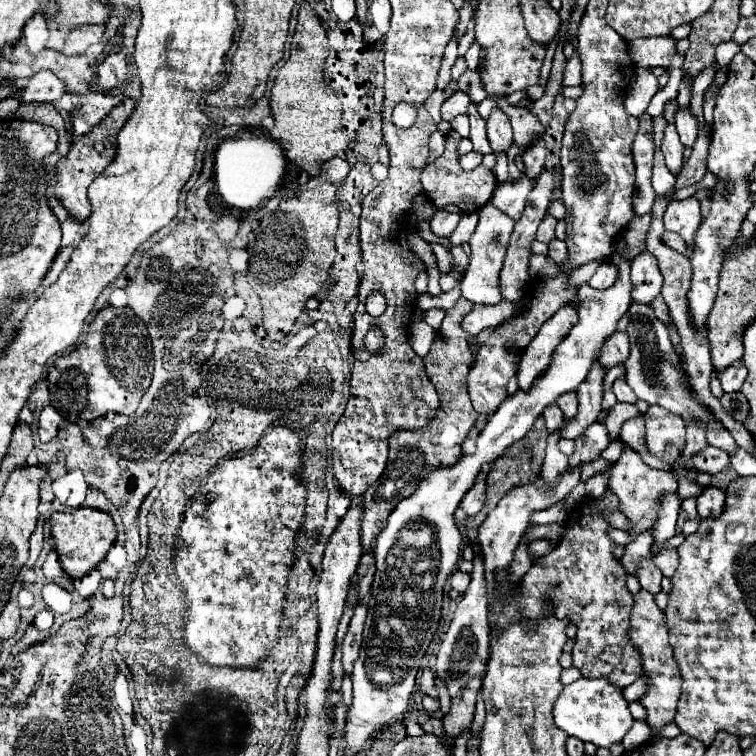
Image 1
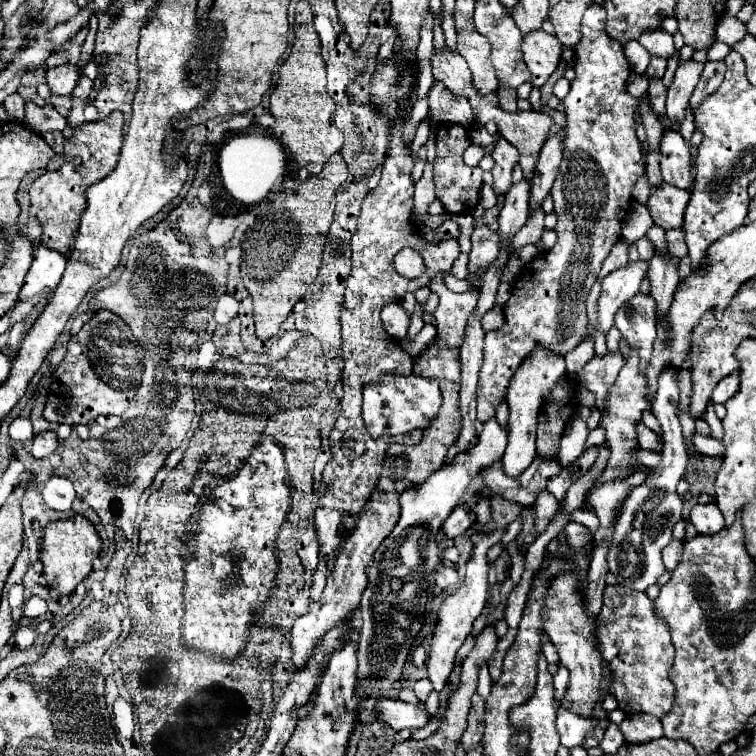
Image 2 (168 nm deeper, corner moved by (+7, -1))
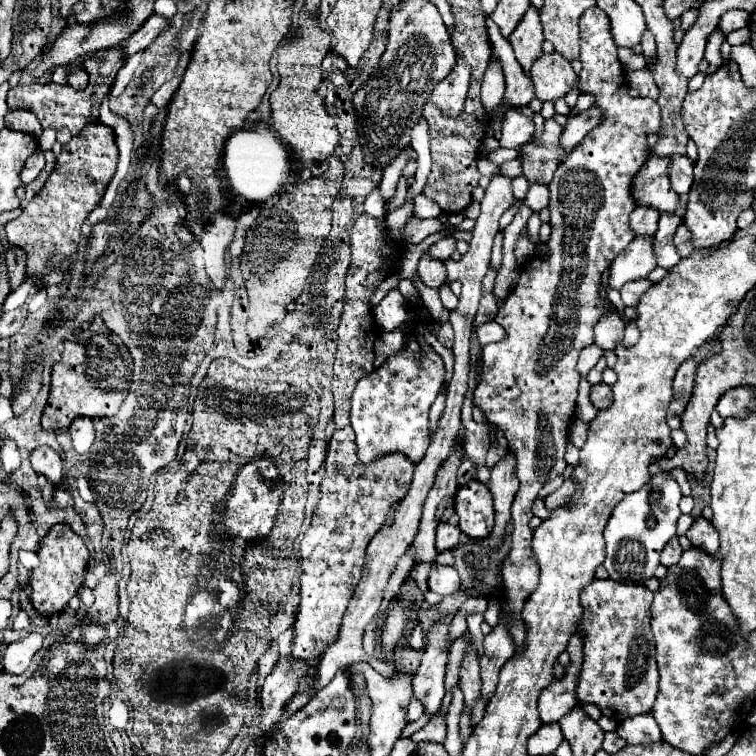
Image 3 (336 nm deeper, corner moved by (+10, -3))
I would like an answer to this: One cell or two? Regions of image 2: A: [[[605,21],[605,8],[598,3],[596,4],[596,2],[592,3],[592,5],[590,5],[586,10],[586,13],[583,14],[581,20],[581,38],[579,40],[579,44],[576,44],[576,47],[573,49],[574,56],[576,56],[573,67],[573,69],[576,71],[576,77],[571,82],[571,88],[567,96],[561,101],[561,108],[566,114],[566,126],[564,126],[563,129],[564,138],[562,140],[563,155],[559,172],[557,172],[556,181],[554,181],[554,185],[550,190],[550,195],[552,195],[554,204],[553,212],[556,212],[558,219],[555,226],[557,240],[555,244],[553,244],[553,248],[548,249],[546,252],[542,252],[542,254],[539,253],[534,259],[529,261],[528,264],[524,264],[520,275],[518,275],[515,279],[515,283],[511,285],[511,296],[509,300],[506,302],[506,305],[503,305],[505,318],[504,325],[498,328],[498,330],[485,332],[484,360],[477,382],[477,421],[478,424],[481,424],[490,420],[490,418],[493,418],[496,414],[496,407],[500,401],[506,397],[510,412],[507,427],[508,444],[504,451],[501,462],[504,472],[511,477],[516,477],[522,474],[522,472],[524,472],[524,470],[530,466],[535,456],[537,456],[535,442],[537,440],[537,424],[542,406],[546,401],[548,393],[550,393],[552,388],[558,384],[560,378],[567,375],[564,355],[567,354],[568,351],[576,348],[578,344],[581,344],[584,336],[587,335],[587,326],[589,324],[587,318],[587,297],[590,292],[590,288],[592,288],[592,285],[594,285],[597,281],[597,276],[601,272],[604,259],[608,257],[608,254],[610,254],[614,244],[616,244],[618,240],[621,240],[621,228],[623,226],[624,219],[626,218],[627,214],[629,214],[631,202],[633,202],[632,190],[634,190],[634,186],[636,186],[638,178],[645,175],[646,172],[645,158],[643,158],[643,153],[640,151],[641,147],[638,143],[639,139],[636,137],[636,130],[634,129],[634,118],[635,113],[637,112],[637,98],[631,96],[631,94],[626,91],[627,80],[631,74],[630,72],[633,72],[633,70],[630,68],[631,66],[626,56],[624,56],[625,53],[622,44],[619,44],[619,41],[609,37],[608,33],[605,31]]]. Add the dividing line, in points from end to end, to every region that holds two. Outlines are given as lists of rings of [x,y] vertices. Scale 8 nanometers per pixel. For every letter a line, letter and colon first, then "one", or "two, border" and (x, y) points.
A: two, border (563, 355), (547, 346), (537, 344), (511, 375), (506, 387), (505, 396)

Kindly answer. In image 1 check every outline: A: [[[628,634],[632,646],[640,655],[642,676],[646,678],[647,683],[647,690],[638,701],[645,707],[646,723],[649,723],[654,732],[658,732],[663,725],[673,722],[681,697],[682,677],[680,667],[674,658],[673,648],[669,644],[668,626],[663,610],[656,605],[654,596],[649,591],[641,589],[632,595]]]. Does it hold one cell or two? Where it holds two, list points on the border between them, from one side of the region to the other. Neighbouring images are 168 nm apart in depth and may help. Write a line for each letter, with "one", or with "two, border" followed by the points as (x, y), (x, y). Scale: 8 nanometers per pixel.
A: one

